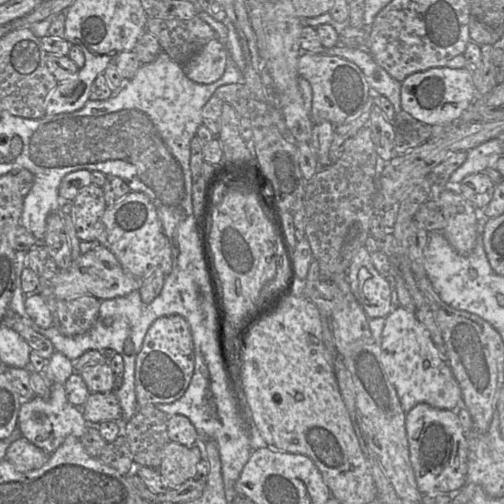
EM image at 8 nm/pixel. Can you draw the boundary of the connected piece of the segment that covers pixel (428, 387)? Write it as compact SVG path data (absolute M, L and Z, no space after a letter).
M402 306L393 308L385 318L380 348L385 372L396 389L405 413L420 403L451 411L462 406L462 391L445 360L445 355L439 352L429 331L414 313L408 312Z

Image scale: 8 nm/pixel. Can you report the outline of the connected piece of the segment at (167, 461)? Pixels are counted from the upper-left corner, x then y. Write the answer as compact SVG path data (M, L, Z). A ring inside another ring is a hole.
M169 441L163 448L163 458L157 471L167 488L174 489L194 478L196 466L202 459L198 446L186 447Z

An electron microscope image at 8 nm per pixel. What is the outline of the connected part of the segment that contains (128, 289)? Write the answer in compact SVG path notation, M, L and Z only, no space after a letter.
M98 243L92 250L72 261L70 267L59 269L50 282L55 296L61 300L70 300L82 295L91 295L99 300L106 300L139 290L141 280L129 275L115 255Z

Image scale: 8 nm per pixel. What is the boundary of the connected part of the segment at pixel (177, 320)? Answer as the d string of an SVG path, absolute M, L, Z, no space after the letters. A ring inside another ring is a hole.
M180 315L158 318L148 329L135 361L135 393L138 408L169 404L186 392L194 372L194 352L190 327Z

